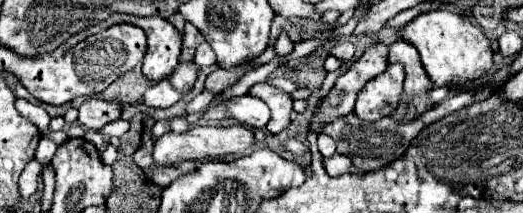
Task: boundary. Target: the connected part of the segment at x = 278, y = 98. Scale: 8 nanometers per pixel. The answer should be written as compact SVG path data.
M255 83L255 85L249 89L249 93L251 93L253 97L263 99L263 101L269 105L271 121L267 123L267 131L269 131L271 135L283 131L283 129L291 123L289 115L291 115L293 99L291 99L289 93L285 93L285 91L281 91L281 89L275 89L275 87L267 85L267 83Z

